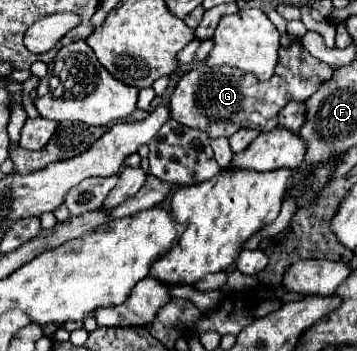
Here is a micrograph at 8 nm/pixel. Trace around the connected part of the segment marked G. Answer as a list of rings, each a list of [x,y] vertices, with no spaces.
[[[300,42],[292,44],[294,46],[280,48],[276,74],[266,82],[238,68],[210,68],[204,64],[190,70],[182,76],[170,98],[172,118],[184,126],[206,132],[210,138],[232,136],[240,128],[274,130],[276,116],[288,102],[304,102],[332,74],[332,68],[314,58]]]

